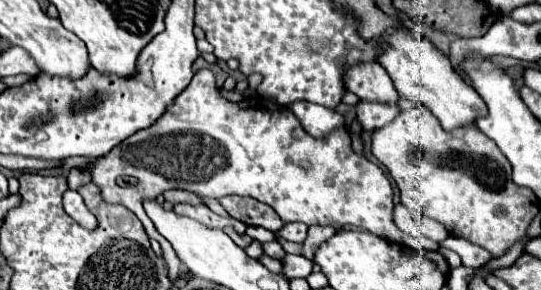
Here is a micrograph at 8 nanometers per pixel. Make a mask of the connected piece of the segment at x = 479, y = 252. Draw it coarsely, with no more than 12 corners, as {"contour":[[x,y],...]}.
{"contour":[[460,237],[440,245],[456,251],[466,267],[482,267],[494,259],[486,249]]}

